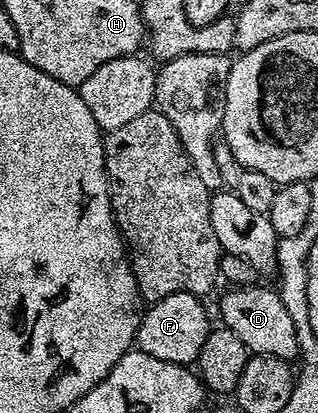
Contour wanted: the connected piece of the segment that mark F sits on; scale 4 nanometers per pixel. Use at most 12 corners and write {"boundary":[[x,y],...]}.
{"boundary":[[194,293],[142,312],[136,348],[192,366],[211,332]]}

